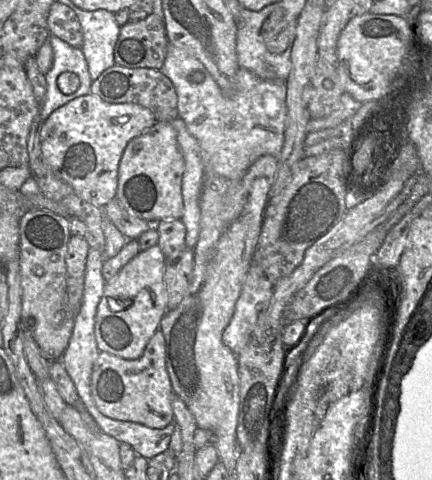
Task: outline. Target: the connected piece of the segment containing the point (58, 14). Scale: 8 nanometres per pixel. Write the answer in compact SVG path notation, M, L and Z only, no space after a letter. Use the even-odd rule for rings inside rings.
M56 1L52 4L47 18L51 35L60 38L69 45L81 48L83 32L75 12L67 5Z

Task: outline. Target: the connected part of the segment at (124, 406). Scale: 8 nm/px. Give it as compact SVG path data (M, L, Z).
M158 328L147 343L142 356L128 360L100 351L91 375L91 393L98 410L107 417L139 423L153 429L173 422L171 406L174 392L165 363L165 338Z

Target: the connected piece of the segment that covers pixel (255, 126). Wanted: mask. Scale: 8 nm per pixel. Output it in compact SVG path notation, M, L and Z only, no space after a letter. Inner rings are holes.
M170 43L160 71L174 86L178 118L184 121L187 130L200 146L204 174L216 173L230 180L240 180L260 157L278 157L284 141L285 82L261 79L252 72L238 67L234 93L224 95L197 58ZM195 71L200 71L205 76L200 84L190 81L190 75Z

